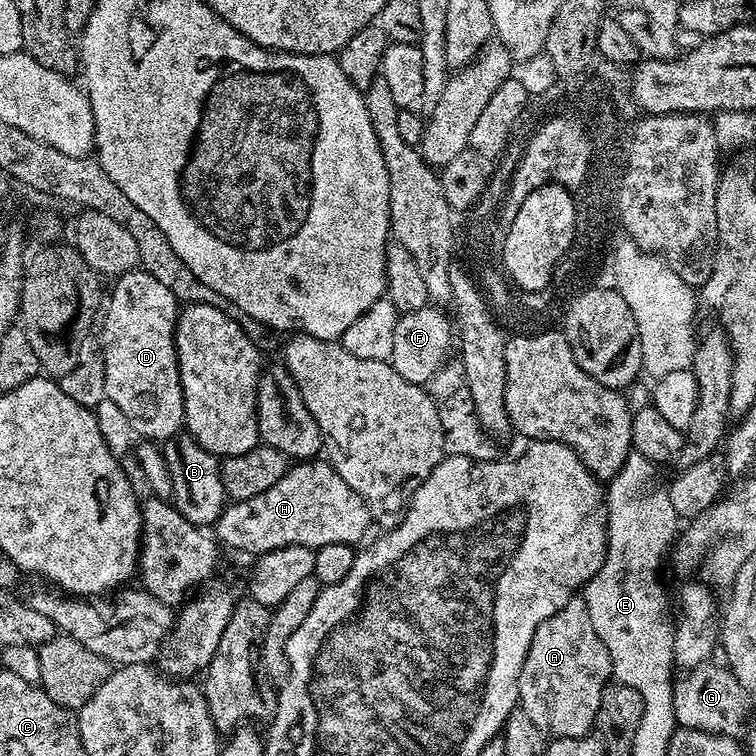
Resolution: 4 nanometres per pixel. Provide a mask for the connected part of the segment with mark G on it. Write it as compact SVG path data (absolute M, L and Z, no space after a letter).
M709 662L687 669L684 676L672 686L674 694L674 718L681 728L698 728L718 732L721 736L743 737L749 723L748 703L750 697L744 687L734 678L731 668L723 663Z

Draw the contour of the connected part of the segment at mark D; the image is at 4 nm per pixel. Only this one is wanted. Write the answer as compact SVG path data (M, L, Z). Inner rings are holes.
M143 270L115 277L113 284L112 297L107 297L102 312L104 329L98 332L106 366L106 397L126 414L137 437L163 442L184 428L184 395L176 361L178 301L158 278Z

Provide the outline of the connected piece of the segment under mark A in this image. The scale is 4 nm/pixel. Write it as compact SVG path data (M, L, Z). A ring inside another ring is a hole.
M577 594L558 610L558 614L550 614L534 630L534 638L530 642L530 650L526 650L526 658L522 662L522 670L518 678L520 691L519 707L544 732L545 737L561 740L562 738L578 738L587 736L595 729L598 702L602 702L602 690L613 679L612 663L606 646L602 646L602 638L594 630L594 622L590 618L590 606L586 606L583 595Z

